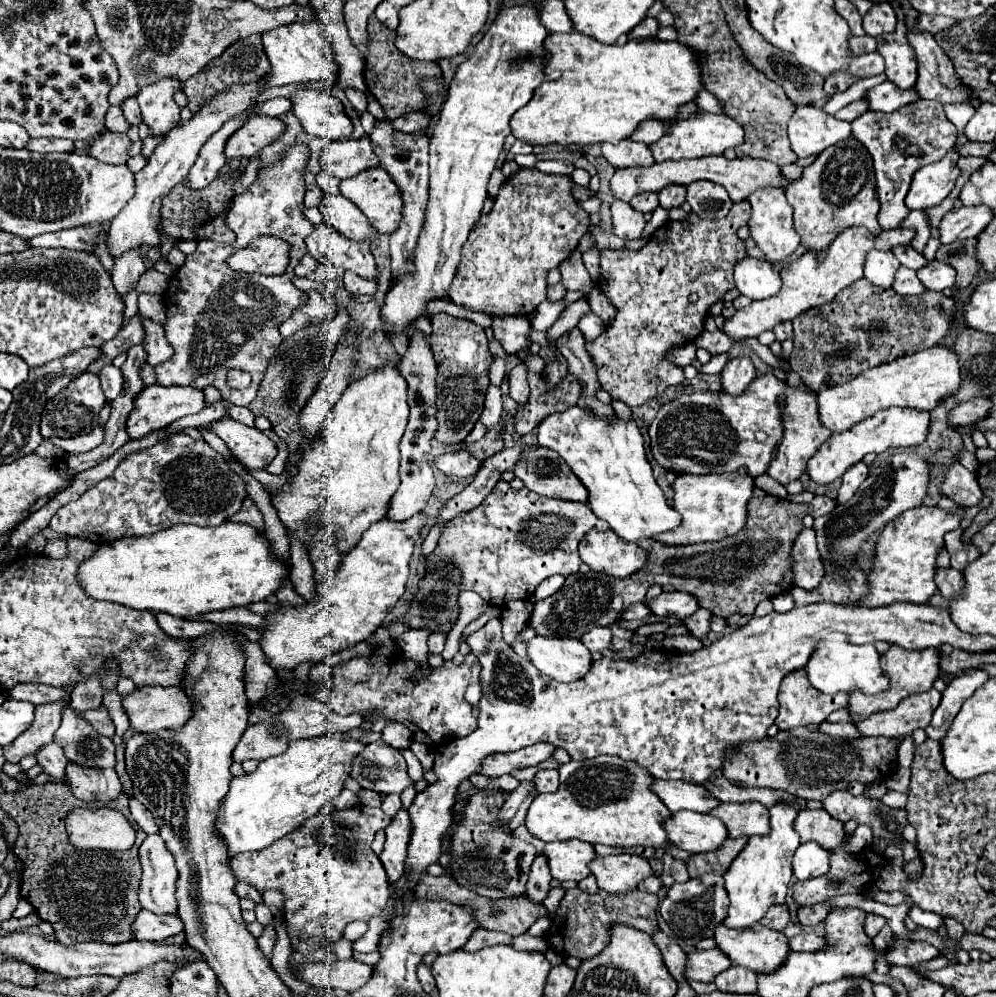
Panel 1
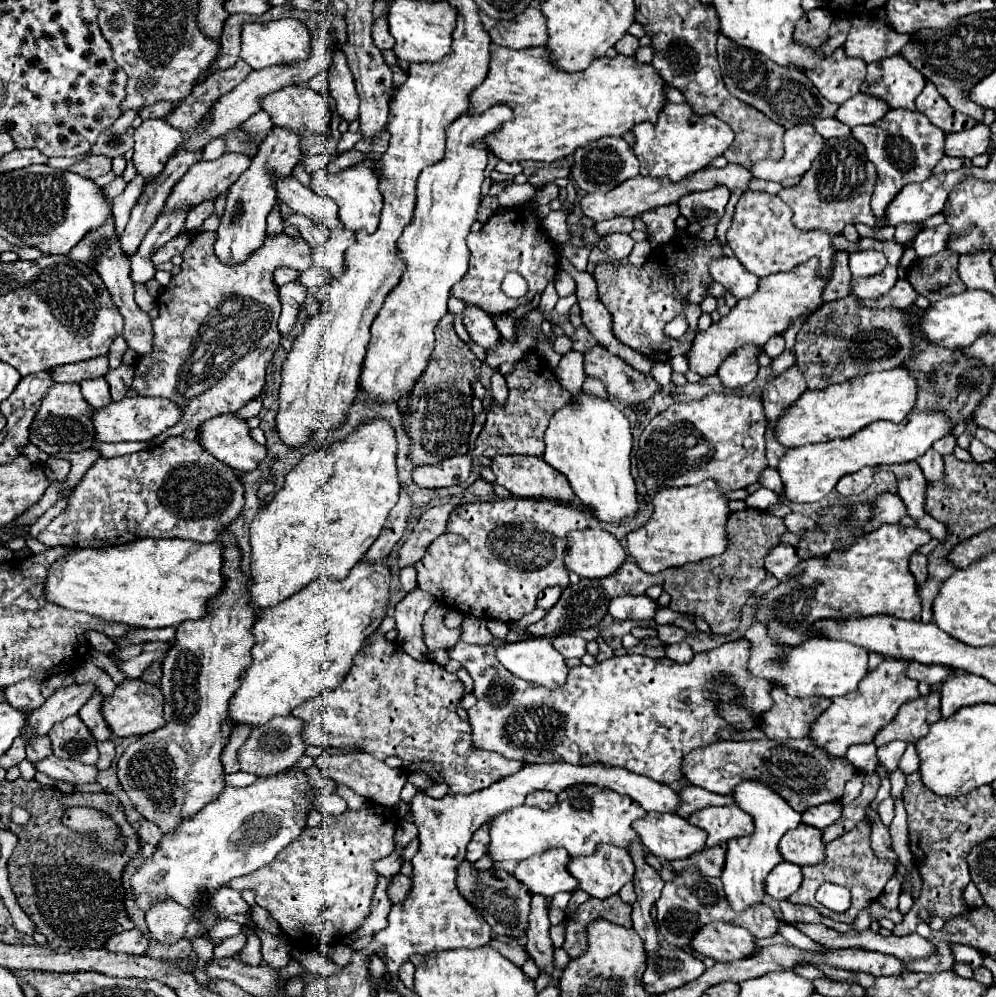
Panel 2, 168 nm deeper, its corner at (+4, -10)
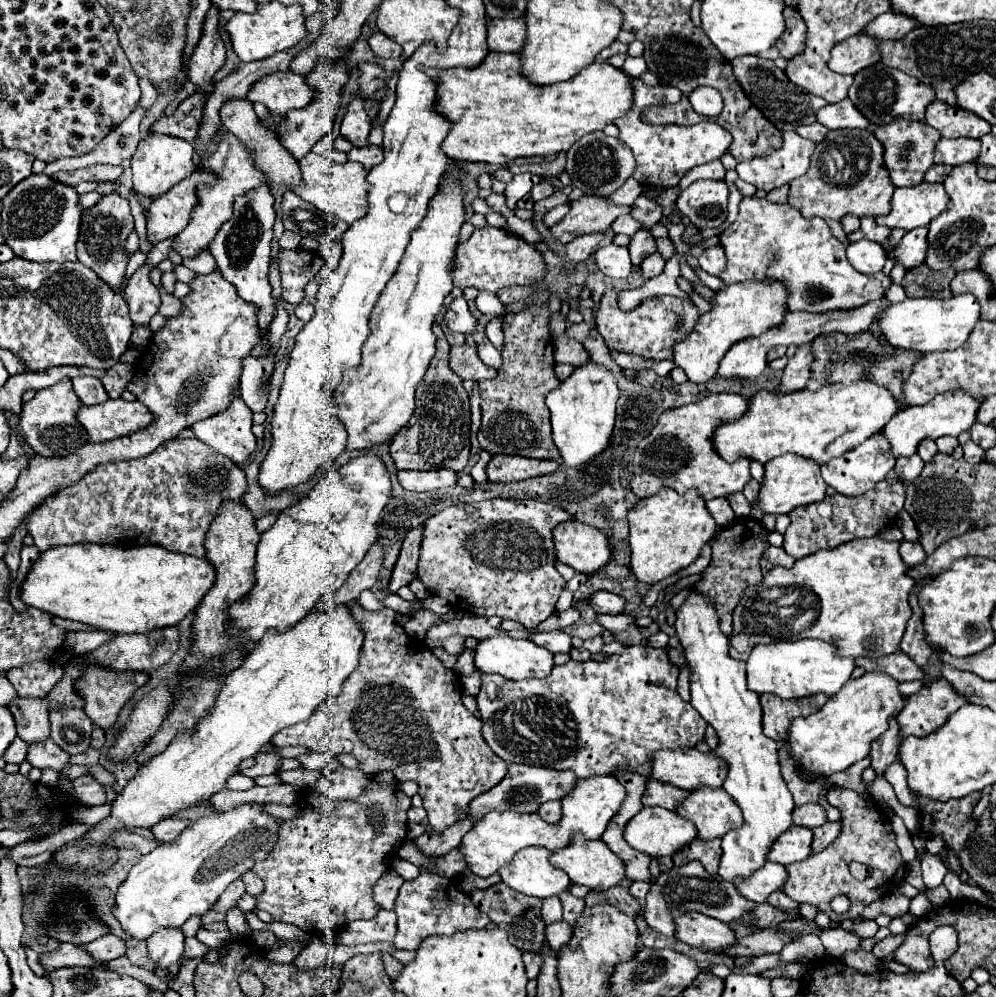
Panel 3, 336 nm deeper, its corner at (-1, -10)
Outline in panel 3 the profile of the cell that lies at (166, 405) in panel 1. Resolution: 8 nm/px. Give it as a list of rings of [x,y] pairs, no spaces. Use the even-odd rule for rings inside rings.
[[[122,398],[106,400],[98,406],[80,406],[76,418],[88,432],[88,442],[114,440],[152,422],[152,414],[142,402],[126,402]]]

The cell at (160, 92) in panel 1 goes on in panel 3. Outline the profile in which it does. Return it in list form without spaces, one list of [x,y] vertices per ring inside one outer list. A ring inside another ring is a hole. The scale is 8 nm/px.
[[[146,136],[140,144],[136,154],[132,156],[132,182],[134,182],[134,192],[146,196],[146,198],[158,198],[166,194],[174,184],[190,176],[198,166],[192,162],[194,148],[190,142],[172,138],[172,136]]]

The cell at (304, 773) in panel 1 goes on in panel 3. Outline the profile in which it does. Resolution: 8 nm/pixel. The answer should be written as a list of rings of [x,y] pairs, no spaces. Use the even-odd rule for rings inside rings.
[[[244,804],[230,812],[212,812],[208,816],[202,816],[190,828],[186,828],[174,842],[160,844],[156,850],[142,856],[142,860],[130,870],[128,878],[120,884],[112,914],[116,916],[124,932],[134,940],[148,940],[158,928],[180,928],[190,916],[206,914],[232,880],[252,870],[254,860],[264,860],[268,856],[276,840],[278,820],[264,814],[260,804]]]

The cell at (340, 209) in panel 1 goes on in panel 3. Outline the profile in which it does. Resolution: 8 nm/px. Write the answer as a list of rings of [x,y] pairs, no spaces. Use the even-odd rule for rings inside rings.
[[[246,98],[224,102],[222,108],[220,108],[220,120],[222,120],[222,124],[224,124],[226,130],[230,130],[240,140],[244,140],[244,144],[250,148],[250,152],[254,156],[256,166],[264,174],[268,174],[268,182],[282,184],[288,190],[292,190],[296,184],[302,182],[302,176],[300,176],[300,168],[298,168],[296,158],[280,144],[280,140],[274,136],[274,132],[270,132],[270,130],[266,130],[266,128],[260,126],[260,120],[258,120],[258,116],[252,110],[252,102],[248,102]]]

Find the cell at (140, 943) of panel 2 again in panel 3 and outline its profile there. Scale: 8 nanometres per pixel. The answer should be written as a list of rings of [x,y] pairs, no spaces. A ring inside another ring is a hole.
[[[106,934],[102,938],[96,938],[94,942],[84,944],[80,948],[84,952],[88,952],[94,960],[100,960],[100,962],[124,956],[124,942],[118,936],[114,936],[114,934]]]

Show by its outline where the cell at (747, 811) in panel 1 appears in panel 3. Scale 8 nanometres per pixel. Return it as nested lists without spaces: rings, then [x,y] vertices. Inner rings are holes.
[[[696,788],[696,790],[692,790],[682,802],[678,802],[676,814],[694,822],[700,840],[720,838],[728,830],[740,828],[740,824],[742,824],[742,812],[740,812],[738,804],[722,788]]]

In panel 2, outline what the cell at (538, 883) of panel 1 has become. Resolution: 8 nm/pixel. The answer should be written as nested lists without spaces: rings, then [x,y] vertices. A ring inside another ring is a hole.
[[[531,896],[525,950],[533,956],[539,970],[553,972],[553,944],[549,938],[549,928],[549,900],[545,896]]]

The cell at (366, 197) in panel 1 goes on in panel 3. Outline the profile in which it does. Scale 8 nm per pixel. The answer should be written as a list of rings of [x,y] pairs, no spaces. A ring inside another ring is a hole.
[[[308,152],[298,164],[300,164],[300,172],[302,172],[302,184],[292,188],[294,194],[298,194],[306,202],[314,204],[322,212],[338,216],[346,224],[352,224],[354,220],[364,218],[364,214],[368,212],[368,202],[366,202],[368,182],[366,182],[366,170],[358,162],[336,164],[320,154]]]

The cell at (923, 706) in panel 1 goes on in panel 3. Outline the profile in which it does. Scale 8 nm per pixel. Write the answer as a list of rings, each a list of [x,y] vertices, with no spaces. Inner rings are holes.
[[[944,678],[924,684],[920,692],[908,696],[906,706],[898,714],[900,738],[910,734],[928,736],[936,728],[944,726],[948,716],[964,704],[966,700],[958,696]]]

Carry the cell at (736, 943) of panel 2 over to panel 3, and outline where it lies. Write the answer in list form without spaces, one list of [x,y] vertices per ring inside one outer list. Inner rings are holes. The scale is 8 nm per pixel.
[[[690,912],[688,916],[680,916],[680,920],[676,920],[676,938],[702,950],[728,948],[728,944],[732,946],[736,942],[736,936],[728,924],[698,912]]]

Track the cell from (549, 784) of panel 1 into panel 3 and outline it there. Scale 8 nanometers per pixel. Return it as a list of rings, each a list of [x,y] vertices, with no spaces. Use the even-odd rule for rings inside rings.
[[[552,800],[552,802],[544,802],[538,810],[538,816],[544,818],[544,822],[548,824],[558,824],[560,822],[560,816],[562,816],[562,810],[560,810],[560,802],[558,800]]]

